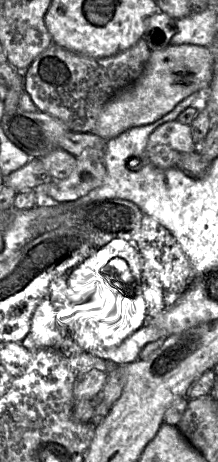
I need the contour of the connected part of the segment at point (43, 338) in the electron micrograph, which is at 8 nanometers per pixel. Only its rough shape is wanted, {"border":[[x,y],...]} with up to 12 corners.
{"border":[[49,297],[30,325],[35,348],[72,345],[75,334],[59,325]]}

